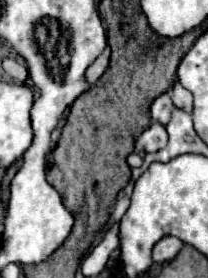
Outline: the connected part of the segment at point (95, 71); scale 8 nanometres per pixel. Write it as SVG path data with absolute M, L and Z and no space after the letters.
M105 48L103 54L101 54L101 56L87 68L87 72L85 72L85 80L87 80L89 84L95 84L95 82L101 78L101 74L105 72L107 64L109 64L109 48Z

